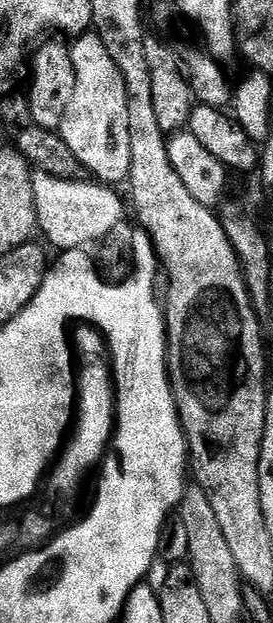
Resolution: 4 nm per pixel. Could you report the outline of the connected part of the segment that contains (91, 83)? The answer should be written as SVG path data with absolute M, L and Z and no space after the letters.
M96 33L78 35L71 43L75 65L75 93L67 105L59 134L73 156L94 180L106 185L124 184L131 169L131 133L127 133L126 75L119 68Z

